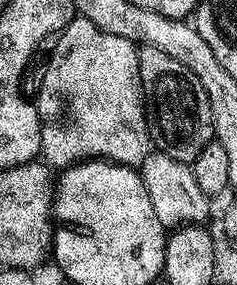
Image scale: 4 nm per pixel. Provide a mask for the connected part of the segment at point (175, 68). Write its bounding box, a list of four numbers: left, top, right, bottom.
[137,45,214,164]

